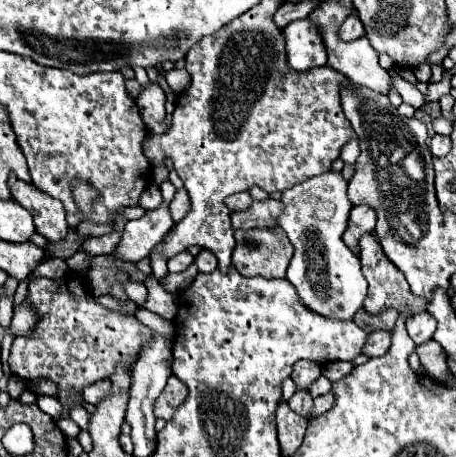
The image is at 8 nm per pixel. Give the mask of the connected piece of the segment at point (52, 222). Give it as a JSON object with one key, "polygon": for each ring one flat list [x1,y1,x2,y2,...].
{"polygon":[[14,174,10,176,8,184,12,188,14,200,34,216,38,234,42,234,48,242,60,242,66,238,70,226,66,222,66,212,60,200,42,194,32,184,20,182]]}

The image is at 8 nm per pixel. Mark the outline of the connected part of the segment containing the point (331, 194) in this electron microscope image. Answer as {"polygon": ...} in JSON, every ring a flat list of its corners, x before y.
{"polygon":[[334,170,308,178,282,192,284,212,278,218,278,226,288,234,288,240,294,246,286,278,296,286,300,300,310,310,338,320,348,320,362,308,368,288,360,270,360,260,342,242,352,210,346,186,348,182,342,172]]}

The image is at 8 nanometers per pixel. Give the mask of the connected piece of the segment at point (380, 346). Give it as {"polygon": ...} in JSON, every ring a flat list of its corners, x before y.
{"polygon":[[376,330,370,334,366,346,364,346,364,354,374,358,374,356,382,356,388,352,392,342,392,330]]}

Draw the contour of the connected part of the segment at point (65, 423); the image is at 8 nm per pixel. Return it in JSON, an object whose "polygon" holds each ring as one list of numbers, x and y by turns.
{"polygon":[[71,418,57,419,56,426,62,430,67,438,76,438,80,432,80,428]]}

